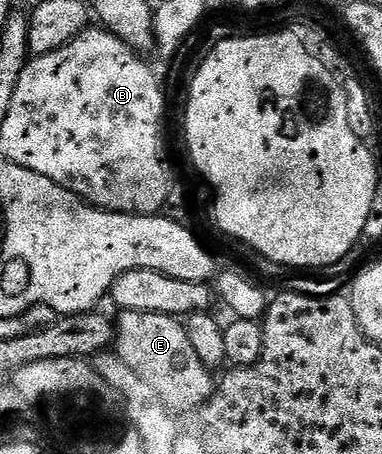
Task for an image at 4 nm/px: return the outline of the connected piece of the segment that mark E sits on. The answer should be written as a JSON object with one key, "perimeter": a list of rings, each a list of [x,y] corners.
{"perimeter":[[[124,310],[118,315],[115,322],[114,353],[129,366],[146,384],[161,396],[161,400],[168,406],[173,415],[182,416],[198,411],[203,403],[211,396],[213,389],[212,371],[205,364],[201,364],[201,358],[197,352],[193,352],[193,344],[189,344],[186,325],[174,314],[158,314],[157,312],[137,312],[136,310]]]}

